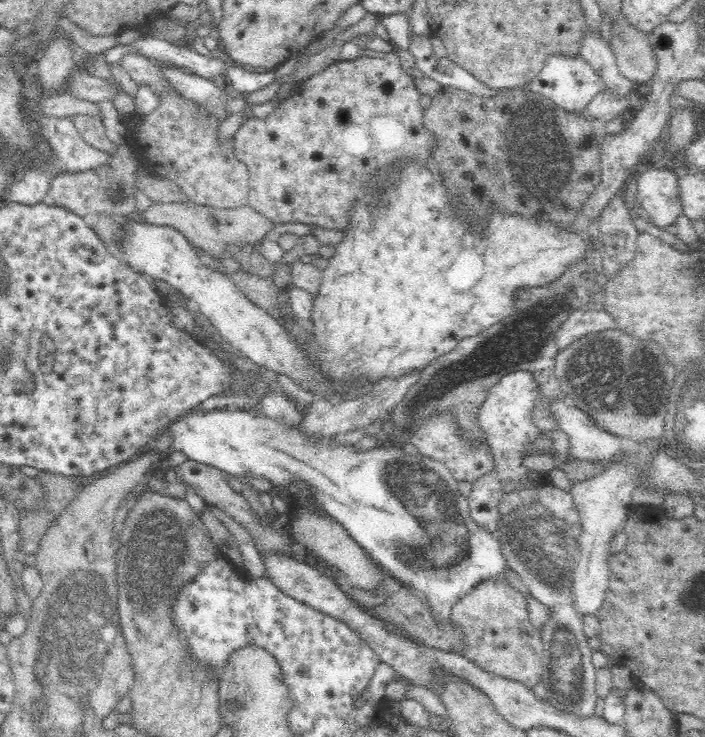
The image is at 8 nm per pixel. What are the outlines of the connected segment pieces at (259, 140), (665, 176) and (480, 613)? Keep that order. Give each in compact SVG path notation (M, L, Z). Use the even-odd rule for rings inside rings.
M394 50L387 53L384 58L358 56L354 60L336 60L304 82L293 84L288 88L286 96L266 118L252 117L243 121L232 137L234 154L238 161L247 166L249 172L247 204L270 220L280 220L280 222L296 220L296 222L304 222L309 226L322 226L345 231L349 225L349 212L358 201L369 203L384 196L383 186L386 180L383 168L386 165L390 165L390 169L395 167L396 163L409 163L410 161L418 161L422 165L426 165L430 153L433 154L437 142L435 142L434 135L427 128L424 128L422 117L425 109L420 105L421 98L415 86L413 78L404 71L398 52Z
M652 165L644 174L637 174L636 204L639 210L646 210L653 224L662 228L674 224L683 214L680 191L678 191L679 172Z
M484 580L451 608L450 622L464 631L460 654L486 672L534 688L541 681L543 646L541 631L528 618L527 600L508 580Z

